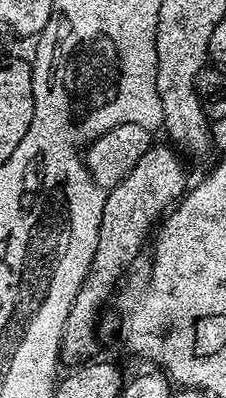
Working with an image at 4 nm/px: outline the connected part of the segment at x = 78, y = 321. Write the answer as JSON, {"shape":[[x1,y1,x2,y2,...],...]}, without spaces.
{"shape":[[152,144,148,148,148,152,144,152,144,156,140,156,136,168,132,168,132,172,128,172,128,176,124,176,124,180,120,180,120,184,112,187,106,195,104,216,100,224,94,259,90,262,90,271,86,273,86,279,82,281,81,288,76,292,76,300,68,312,68,320,64,320,61,357,65,361,67,358,68,361,74,362,70,364,78,364,97,355,94,353,98,350,98,317,101,316,106,301,113,296,114,285,125,276,126,269,141,256,142,249,145,246,147,249,148,239,151,237,156,224,161,223,167,211,175,205,176,200,181,198,187,189,186,170,182,167,181,160,178,159,180,157,179,151,173,145,165,145]]}

